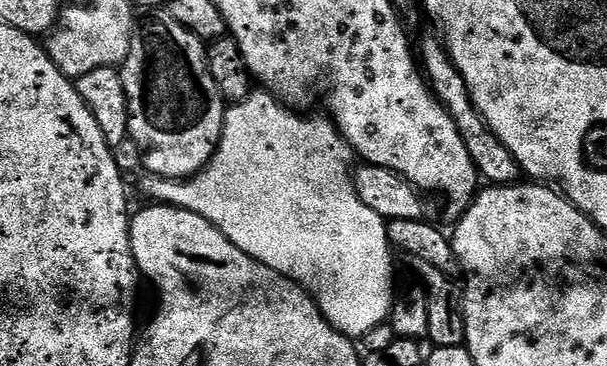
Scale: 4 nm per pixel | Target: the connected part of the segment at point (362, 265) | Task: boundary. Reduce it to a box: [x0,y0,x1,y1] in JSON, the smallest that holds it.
[141,91,395,339]

